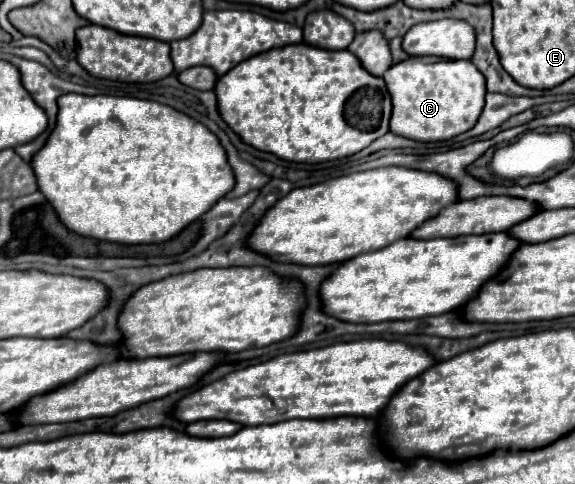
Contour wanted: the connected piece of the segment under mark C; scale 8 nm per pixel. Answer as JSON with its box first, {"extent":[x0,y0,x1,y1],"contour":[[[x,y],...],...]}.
{"extent":[384,58,484,142],"contour":[[[408,58],[394,64],[384,74],[386,88],[392,98],[390,132],[418,142],[450,140],[476,124],[484,108],[484,76],[468,64],[468,60],[446,58]]]}

